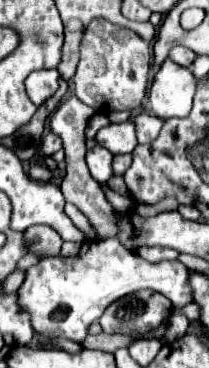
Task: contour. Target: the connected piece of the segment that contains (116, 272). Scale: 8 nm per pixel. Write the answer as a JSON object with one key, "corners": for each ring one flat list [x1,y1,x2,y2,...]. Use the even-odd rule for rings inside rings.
{"corners":[[97,239,85,241,75,257,45,257,27,269,25,281,19,287,19,303,31,313,31,325,39,335,83,343,89,335,91,323,99,321,113,301,129,293,153,289,169,297,175,309,189,305,193,301,189,275,191,271,179,261,147,263,125,249,119,239]]}

